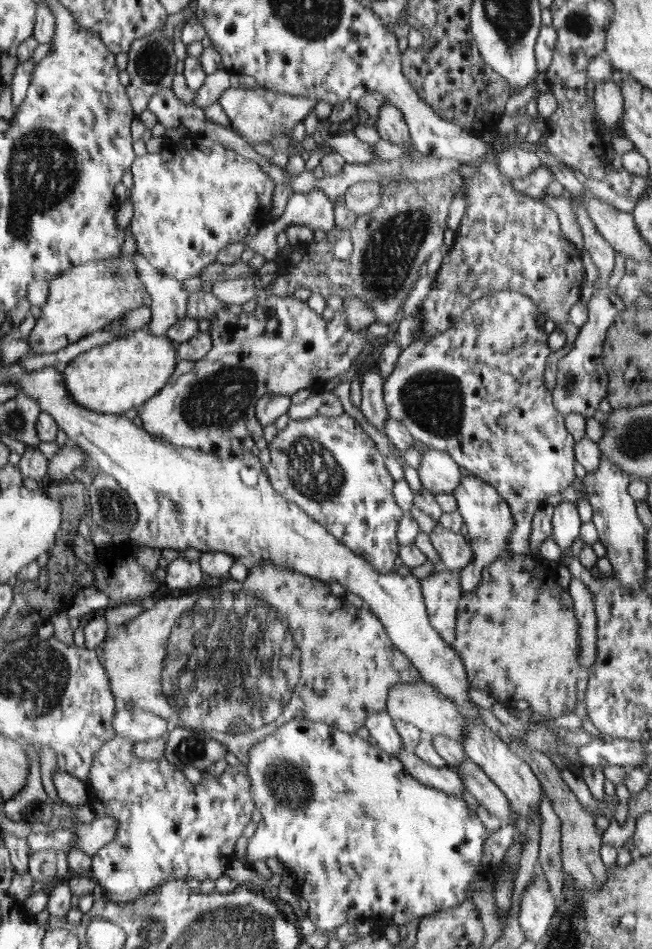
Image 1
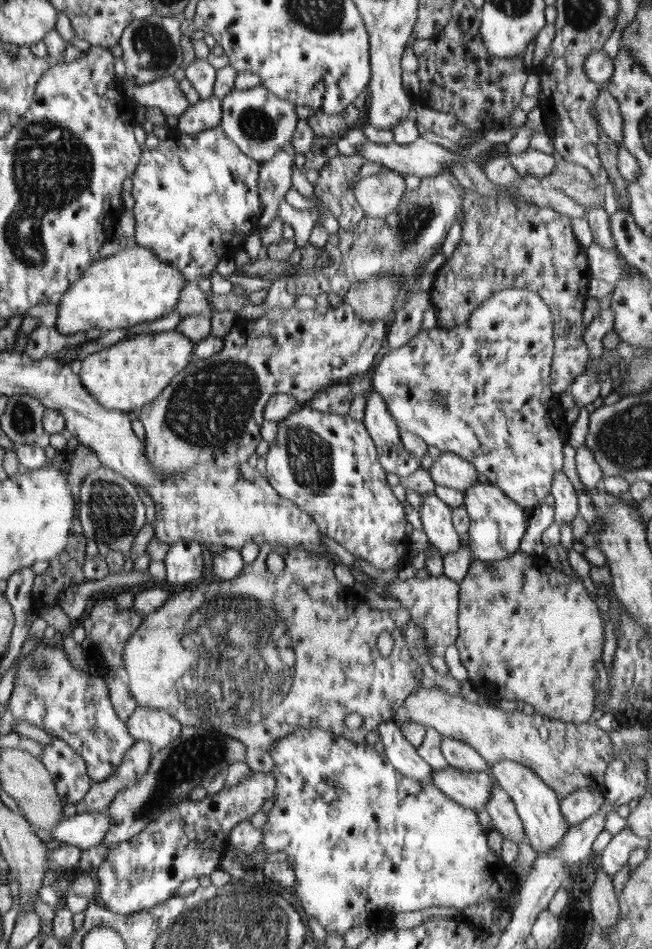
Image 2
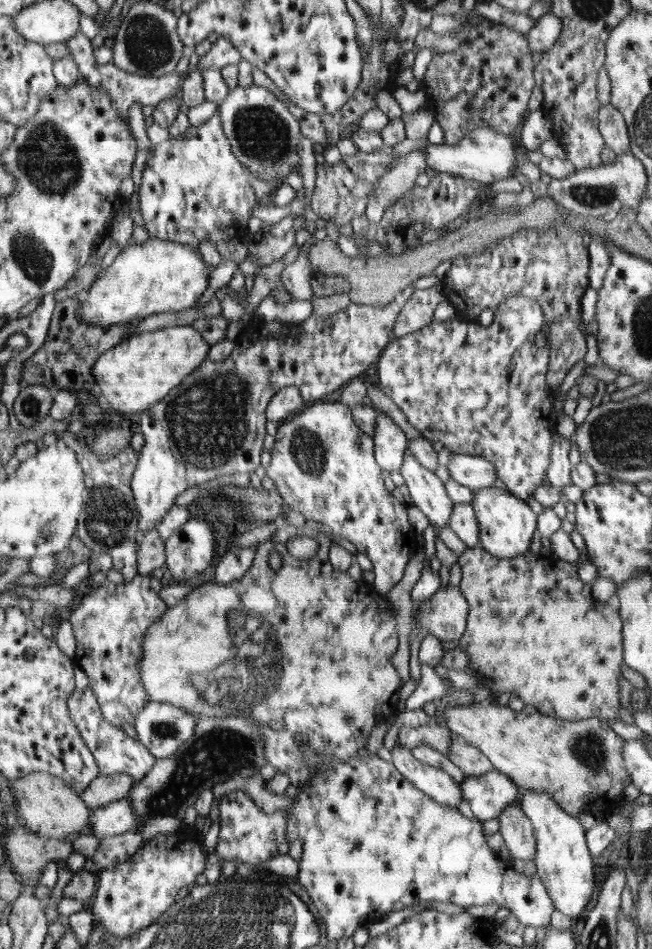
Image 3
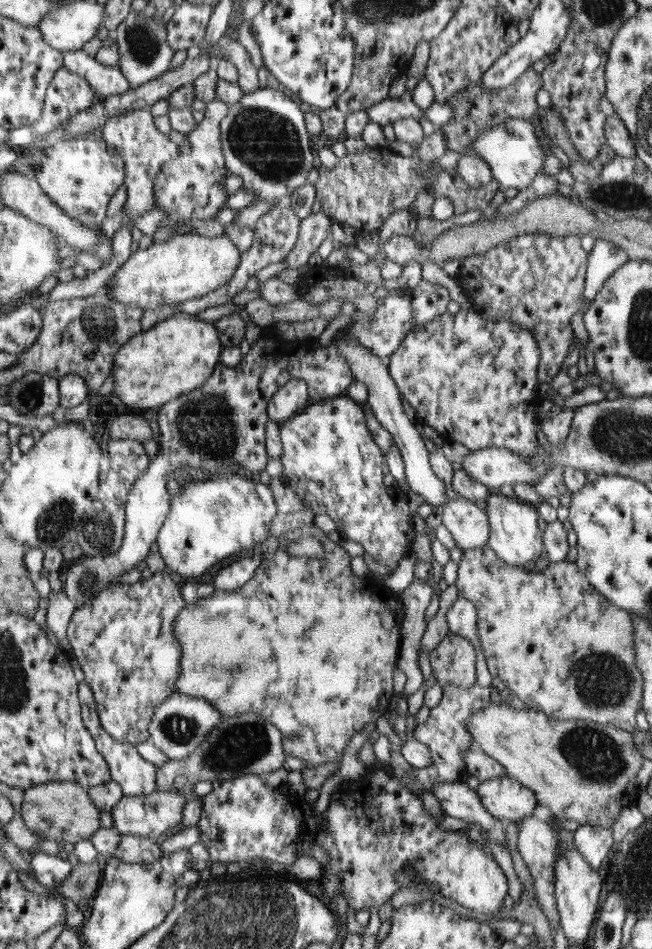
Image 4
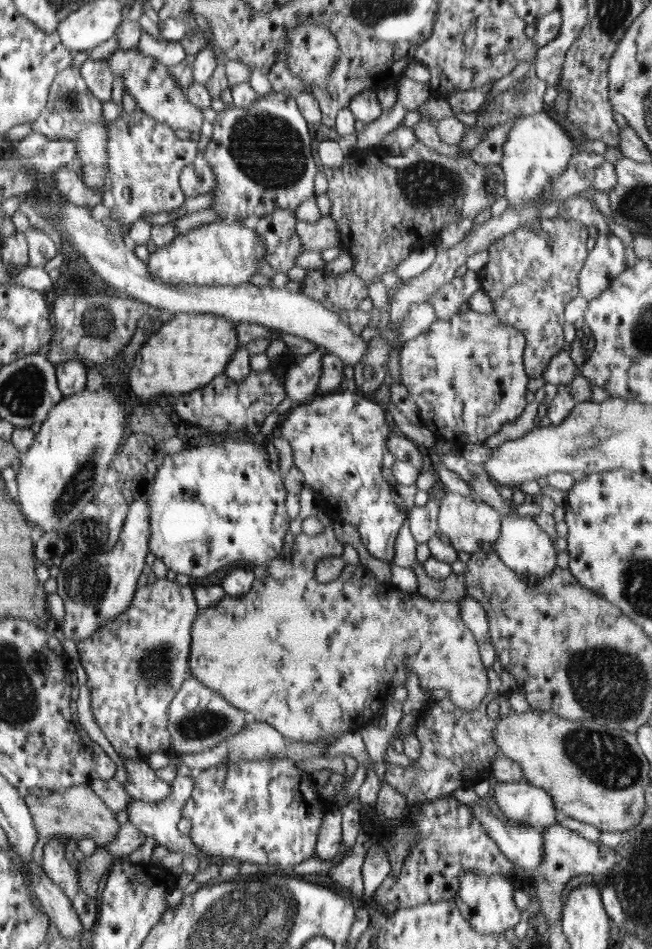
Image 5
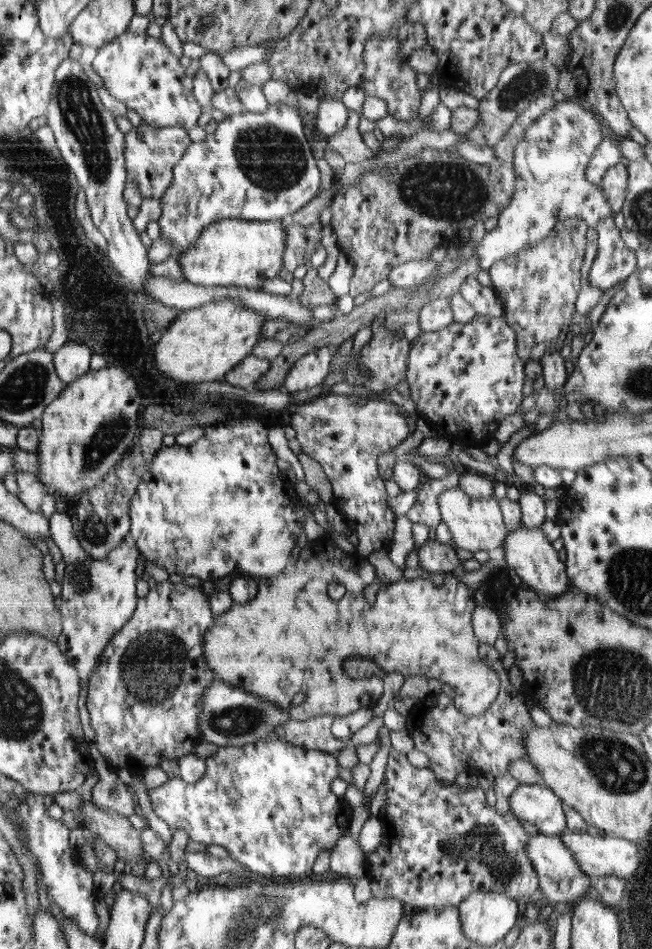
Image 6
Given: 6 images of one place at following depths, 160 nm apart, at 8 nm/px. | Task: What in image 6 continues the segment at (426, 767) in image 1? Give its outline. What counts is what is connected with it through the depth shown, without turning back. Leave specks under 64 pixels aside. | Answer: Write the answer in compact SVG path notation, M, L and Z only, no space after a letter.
M520 784L509 802L514 816L537 826L542 835L560 837L567 829L561 797L544 784Z

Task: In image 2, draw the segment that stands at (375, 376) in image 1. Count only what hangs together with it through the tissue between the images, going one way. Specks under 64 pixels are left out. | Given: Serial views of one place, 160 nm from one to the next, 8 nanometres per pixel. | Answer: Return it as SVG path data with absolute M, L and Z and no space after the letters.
M373 389L366 394L366 398L363 422L377 443L382 467L386 473L396 474L398 477L414 474L420 467L420 460L405 449L400 427L396 419L392 418L388 403Z

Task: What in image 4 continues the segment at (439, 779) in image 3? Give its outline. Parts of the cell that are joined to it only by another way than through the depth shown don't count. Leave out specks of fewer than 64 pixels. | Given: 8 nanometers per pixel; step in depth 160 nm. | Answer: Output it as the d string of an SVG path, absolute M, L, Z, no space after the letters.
M441 782L433 788L432 792L440 804L443 814L473 822L483 828L487 834L488 842L501 842L507 846L506 833L498 818L486 812L482 806L481 797L467 787L465 782Z

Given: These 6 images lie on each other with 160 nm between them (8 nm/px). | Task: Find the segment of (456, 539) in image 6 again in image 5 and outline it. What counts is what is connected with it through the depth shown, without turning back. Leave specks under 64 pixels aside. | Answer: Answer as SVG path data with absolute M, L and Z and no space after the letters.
M453 492L443 493L439 501L437 527L441 534L446 534L451 545L463 555L466 552L493 550L501 531L501 514L475 497L462 496Z

